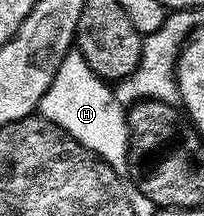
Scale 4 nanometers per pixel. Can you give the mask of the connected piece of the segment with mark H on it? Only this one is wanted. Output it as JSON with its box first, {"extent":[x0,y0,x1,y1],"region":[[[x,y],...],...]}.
{"extent":[38,51,129,175],"region":[[[78,51],[69,52],[61,59],[55,78],[39,100],[38,112],[109,163],[113,171],[120,175],[127,173],[129,130],[125,106],[115,98],[114,88],[93,72]]]}

